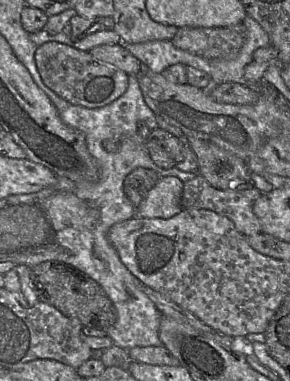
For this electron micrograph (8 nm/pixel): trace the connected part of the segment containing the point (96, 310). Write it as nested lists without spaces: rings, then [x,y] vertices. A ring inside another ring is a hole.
[[[46,261],[30,268],[30,283],[38,301],[56,308],[82,326],[107,330],[117,320],[117,310],[101,286],[72,266],[59,261]]]

